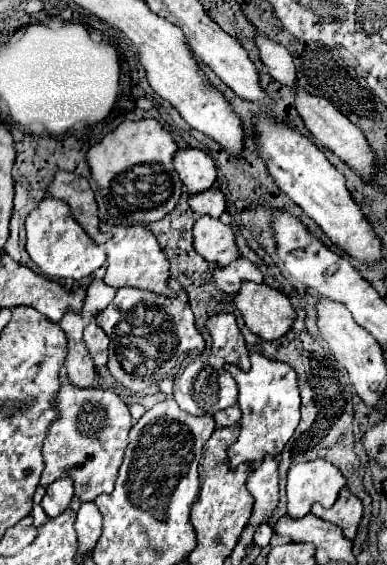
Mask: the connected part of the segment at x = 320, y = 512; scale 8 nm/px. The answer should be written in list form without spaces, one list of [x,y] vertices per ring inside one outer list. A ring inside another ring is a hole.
[[[342,488],[340,496],[332,508],[326,510],[320,504],[314,504],[312,514],[340,526],[344,530],[344,536],[352,540],[356,536],[358,524],[362,520],[362,502],[348,488]]]

